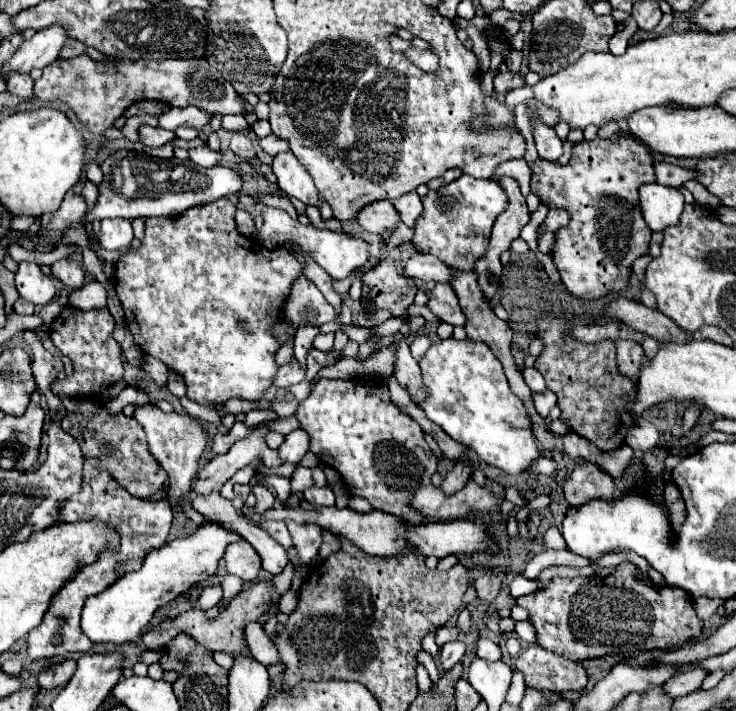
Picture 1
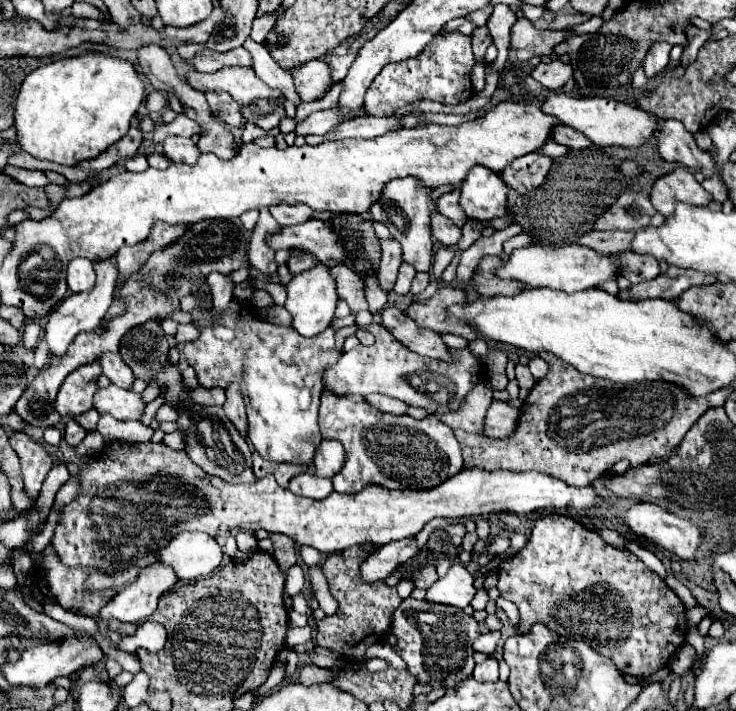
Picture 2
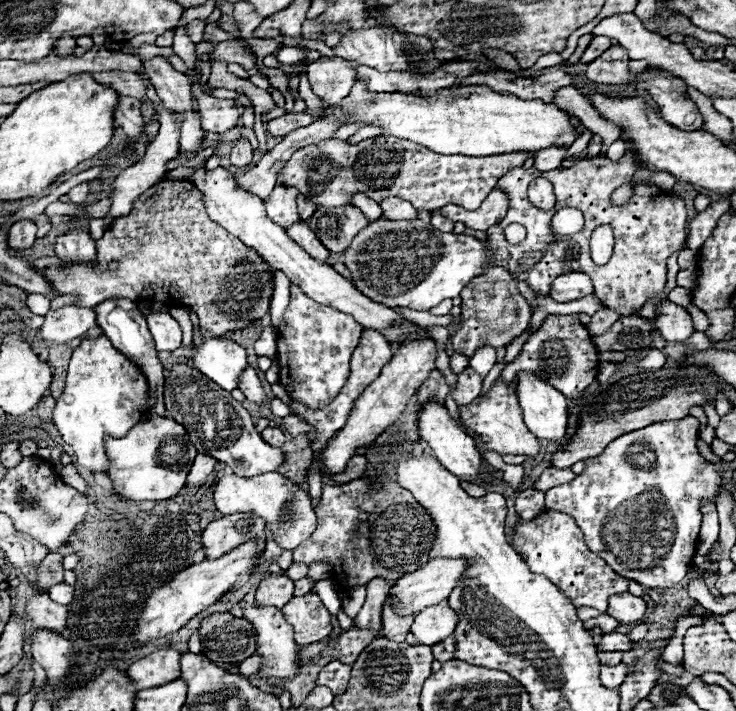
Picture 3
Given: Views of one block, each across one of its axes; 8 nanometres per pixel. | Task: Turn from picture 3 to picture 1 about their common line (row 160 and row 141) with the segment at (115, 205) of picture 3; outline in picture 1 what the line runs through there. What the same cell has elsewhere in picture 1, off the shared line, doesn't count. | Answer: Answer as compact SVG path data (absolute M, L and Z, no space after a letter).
M140 126L140 140L144 146L152 146L152 148L158 148L158 146L164 146L166 142L170 142L174 138L174 132L168 132L168 130L162 130L162 128L152 128L152 126Z

